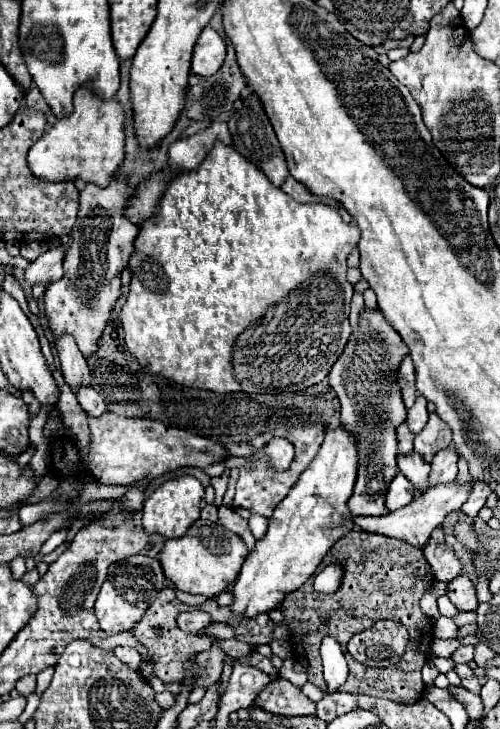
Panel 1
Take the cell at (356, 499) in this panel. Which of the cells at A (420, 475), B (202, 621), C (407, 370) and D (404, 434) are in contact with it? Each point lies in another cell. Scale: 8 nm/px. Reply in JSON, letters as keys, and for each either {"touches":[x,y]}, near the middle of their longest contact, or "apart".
{"A":{"touches":[396,461]},"B":"apart","C":{"touches":[399,384]},"D":{"touches":[396,434]}}

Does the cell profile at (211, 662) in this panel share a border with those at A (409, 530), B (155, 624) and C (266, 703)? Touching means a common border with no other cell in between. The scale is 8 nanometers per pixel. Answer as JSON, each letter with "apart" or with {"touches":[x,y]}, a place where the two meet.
{"A":"apart","B":{"touches":[205,650]},"C":"apart"}

